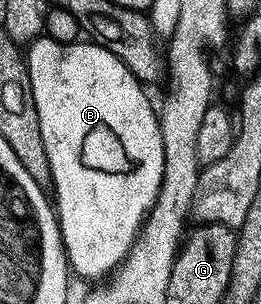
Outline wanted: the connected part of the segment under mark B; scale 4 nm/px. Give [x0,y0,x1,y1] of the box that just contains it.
[27,37,165,280]

